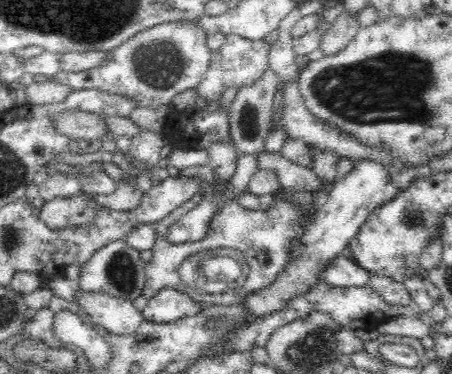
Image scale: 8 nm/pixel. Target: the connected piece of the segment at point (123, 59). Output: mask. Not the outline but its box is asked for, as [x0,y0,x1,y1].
[52,21,210,109]

